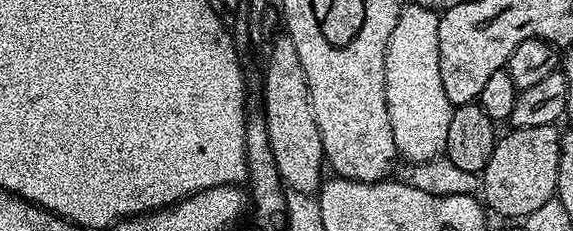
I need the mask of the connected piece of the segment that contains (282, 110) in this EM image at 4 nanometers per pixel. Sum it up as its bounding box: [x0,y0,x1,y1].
[262,35,326,194]

